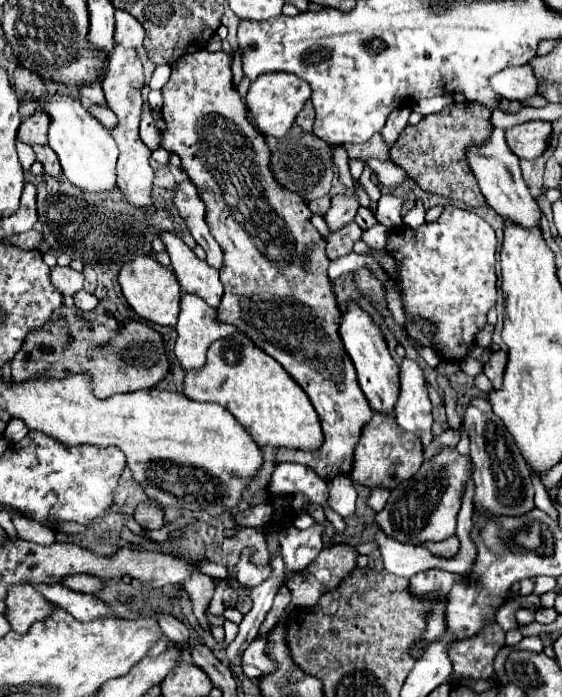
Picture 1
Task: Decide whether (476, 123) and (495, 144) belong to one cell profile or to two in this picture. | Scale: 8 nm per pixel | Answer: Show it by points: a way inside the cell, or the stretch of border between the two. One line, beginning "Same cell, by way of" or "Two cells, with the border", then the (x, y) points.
Two cells, with the border (467, 164), (466, 149), (470, 147), (472, 143), (483, 143), (484, 139), (487, 139), (491, 135), (491, 132), (494, 130), (494, 128)

